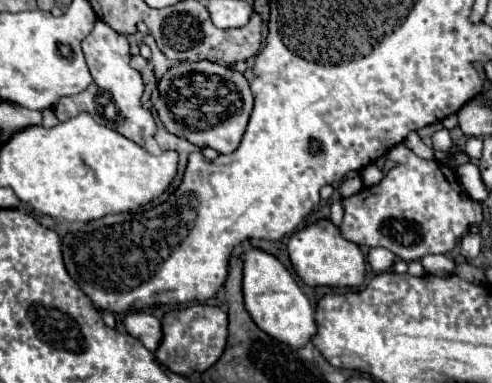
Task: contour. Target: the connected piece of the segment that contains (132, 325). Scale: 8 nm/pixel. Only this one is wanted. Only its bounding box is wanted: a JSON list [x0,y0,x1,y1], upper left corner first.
[124,313,162,351]

